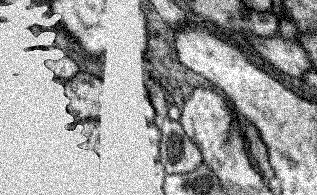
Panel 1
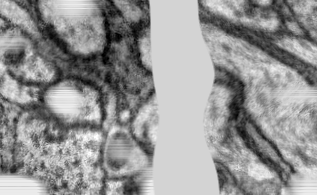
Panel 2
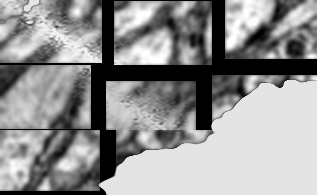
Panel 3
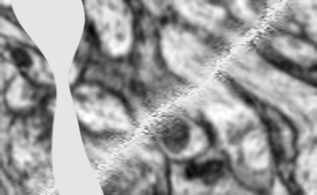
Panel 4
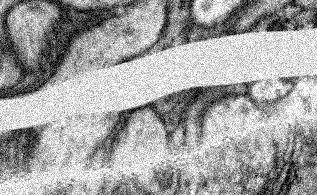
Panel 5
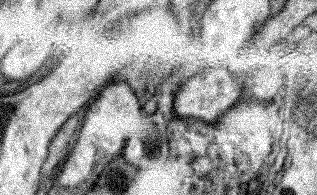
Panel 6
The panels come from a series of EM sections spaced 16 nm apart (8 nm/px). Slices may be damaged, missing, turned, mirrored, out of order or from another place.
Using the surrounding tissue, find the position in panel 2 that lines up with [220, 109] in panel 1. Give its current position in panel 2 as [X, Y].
[224, 105]

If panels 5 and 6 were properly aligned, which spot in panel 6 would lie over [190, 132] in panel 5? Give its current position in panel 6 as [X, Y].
[163, 103]

